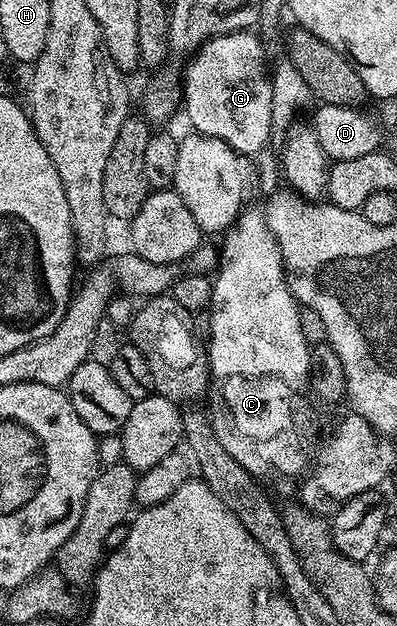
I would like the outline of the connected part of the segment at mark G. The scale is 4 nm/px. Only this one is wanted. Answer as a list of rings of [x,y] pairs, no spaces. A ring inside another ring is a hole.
[[[224,31],[216,36],[210,37],[208,41],[204,41],[198,49],[190,54],[191,62],[187,65],[187,70],[182,70],[181,73],[181,109],[182,112],[187,112],[187,117],[191,120],[191,129],[196,134],[203,134],[213,139],[219,139],[223,143],[227,143],[233,151],[246,155],[256,155],[268,148],[267,140],[273,134],[273,87],[271,86],[271,73],[269,65],[267,69],[267,57],[263,54],[265,49],[264,42],[260,41],[258,36],[251,31]]]

